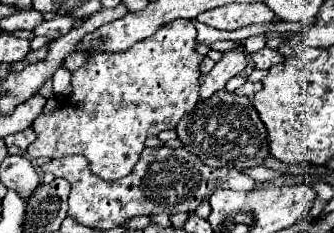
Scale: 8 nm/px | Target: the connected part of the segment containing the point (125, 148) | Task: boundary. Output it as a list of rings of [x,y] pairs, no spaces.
[[[175,19],[157,29],[155,35],[137,41],[131,49],[121,53],[93,53],[89,61],[71,71],[71,95],[63,97],[51,113],[41,113],[33,121],[37,139],[27,147],[31,157],[67,157],[83,155],[89,161],[89,169],[107,181],[129,175],[137,163],[147,135],[157,135],[163,129],[175,129],[177,123],[197,105],[199,101],[199,65],[205,55],[195,51],[195,25],[189,19]]]

